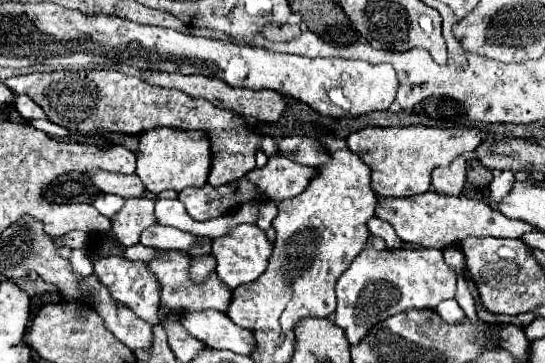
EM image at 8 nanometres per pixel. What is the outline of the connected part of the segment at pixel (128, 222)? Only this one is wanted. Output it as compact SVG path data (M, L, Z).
M130 198L124 208L112 218L112 230L116 238L128 248L140 240L142 230L156 224L152 198Z

